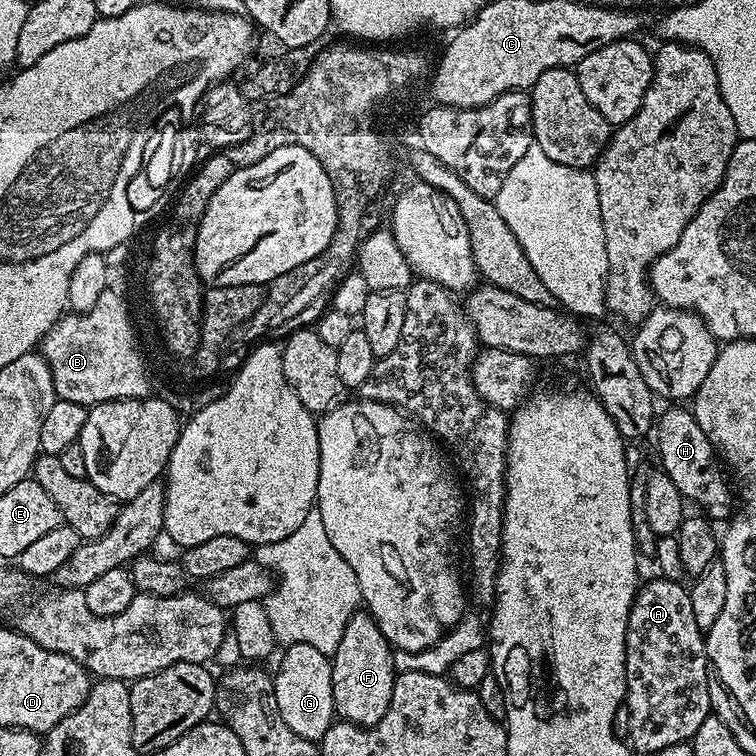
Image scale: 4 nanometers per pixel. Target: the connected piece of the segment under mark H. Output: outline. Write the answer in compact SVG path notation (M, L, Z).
M668 406L668 408L659 413L658 419L654 424L654 437L656 436L656 448L660 451L659 467L666 474L670 474L670 479L674 481L674 486L678 486L678 490L683 494L685 501L689 505L697 504L699 511L707 516L713 522L719 520L727 521L733 515L732 496L734 500L734 492L728 489L728 484L724 481L724 476L720 473L722 464L719 459L712 460L714 457L714 449L710 438L706 438L706 434L702 434L702 426L698 426L698 418L694 418L694 414L684 406Z

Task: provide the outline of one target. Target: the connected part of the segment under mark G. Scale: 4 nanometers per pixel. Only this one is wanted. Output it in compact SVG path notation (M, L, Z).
M304 644L287 645L280 669L274 672L272 689L282 714L282 722L307 740L319 742L337 719L332 685L332 662L327 655L319 653L313 646Z

